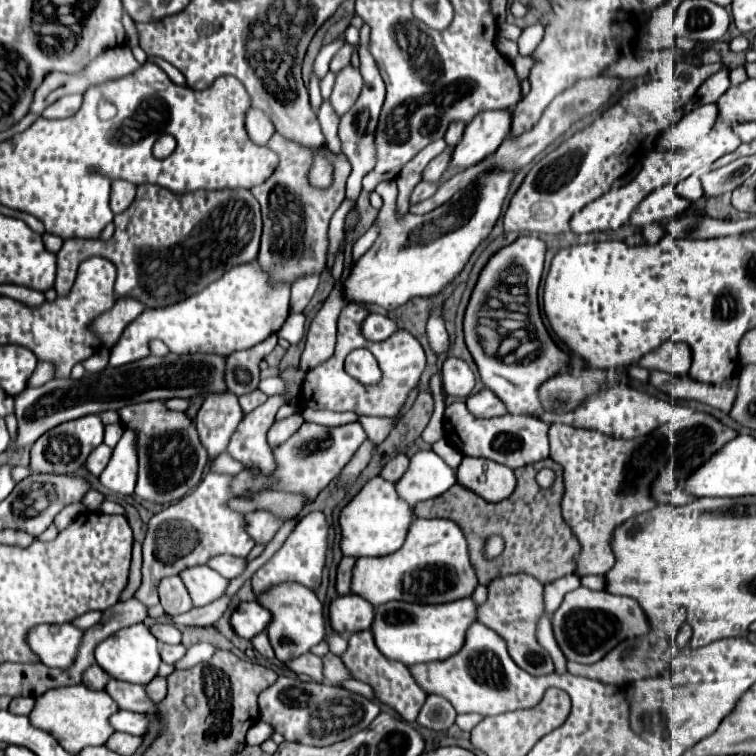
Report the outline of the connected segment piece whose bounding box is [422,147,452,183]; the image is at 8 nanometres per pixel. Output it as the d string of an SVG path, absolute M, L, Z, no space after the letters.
M448 147L442 155L434 157L434 159L428 163L428 167L424 169L424 173L422 173L422 181L428 181L428 183L438 183L438 181L442 179L444 171L448 169L450 153L452 153L452 151L450 151L450 147Z

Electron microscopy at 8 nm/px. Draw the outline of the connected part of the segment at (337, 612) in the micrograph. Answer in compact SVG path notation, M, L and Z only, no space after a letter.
M344 595L330 603L330 625L338 633L364 631L370 629L376 617L376 607L360 595Z

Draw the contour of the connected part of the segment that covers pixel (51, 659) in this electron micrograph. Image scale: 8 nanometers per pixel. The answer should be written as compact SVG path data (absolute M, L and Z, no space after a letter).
M72 623L62 625L38 625L38 629L30 631L30 645L38 657L42 657L42 663L48 667L68 669L74 665L74 659L78 655L82 637L86 631L78 629Z

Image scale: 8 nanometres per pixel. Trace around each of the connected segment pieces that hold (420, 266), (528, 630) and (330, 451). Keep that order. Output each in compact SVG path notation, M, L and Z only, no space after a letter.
M486 169L464 189L454 193L452 201L428 215L406 215L402 221L396 219L396 181L378 183L376 193L384 199L378 213L382 231L344 281L348 301L376 303L384 309L396 309L412 297L432 297L440 293L464 269L476 247L494 229L516 173L518 169Z
M514 575L500 577L498 581L494 581L494 585L488 585L488 601L480 605L478 621L482 621L506 641L508 653L518 663L518 667L532 675L546 675L554 673L554 661L536 639L536 625L544 613L544 585L540 581L534 581L534 577Z
M304 423L282 447L274 449L274 457L278 461L278 473L272 473L278 479L274 489L306 493L310 503L342 471L342 467L352 459L352 455L366 439L368 435L360 423L350 423L342 427Z

